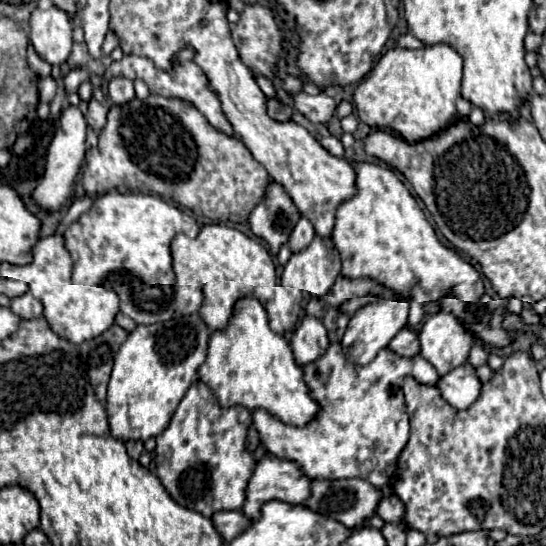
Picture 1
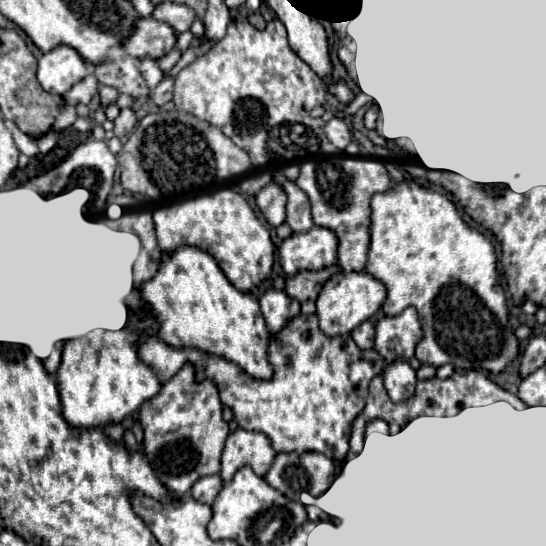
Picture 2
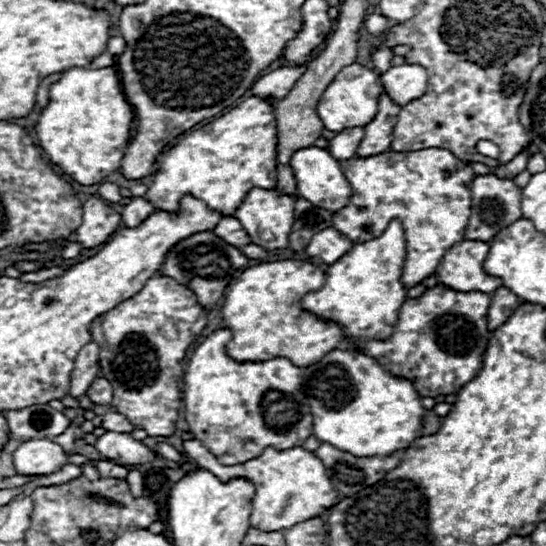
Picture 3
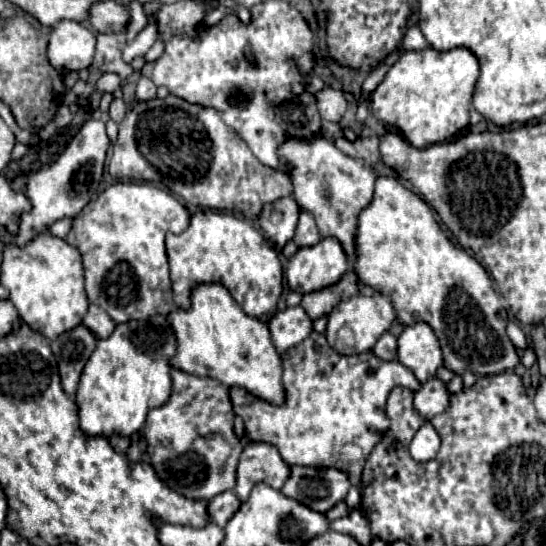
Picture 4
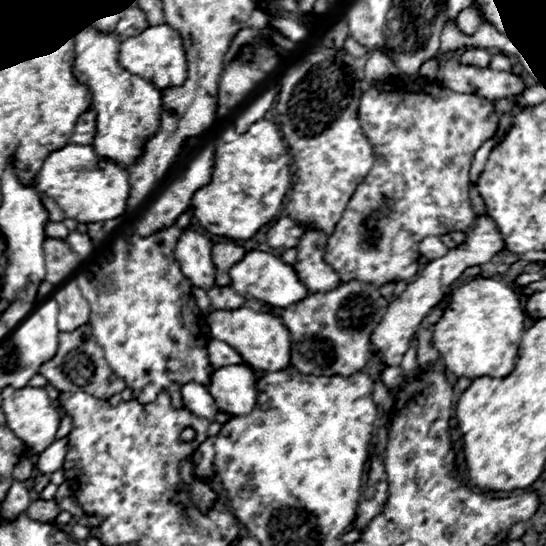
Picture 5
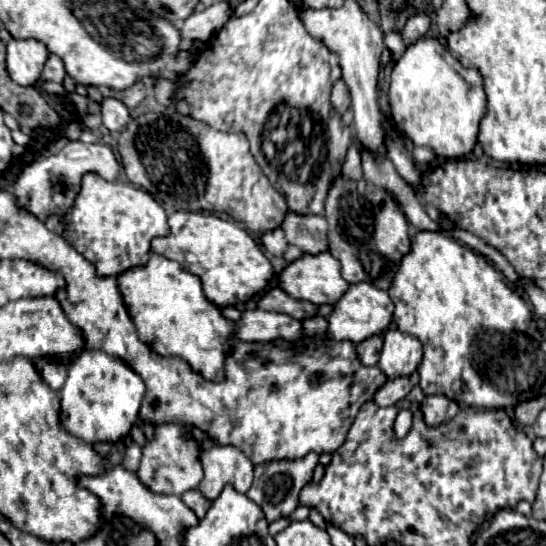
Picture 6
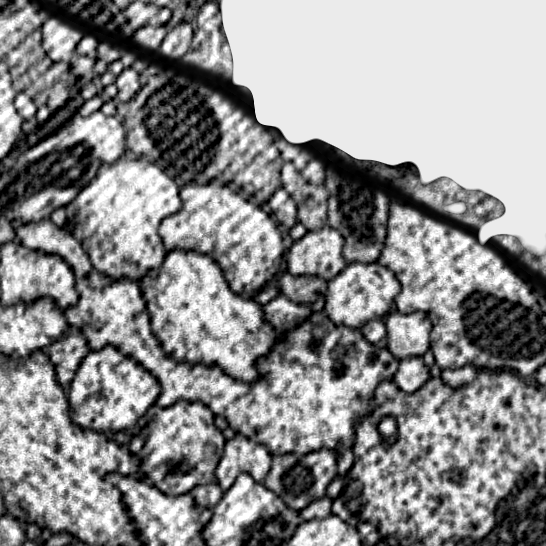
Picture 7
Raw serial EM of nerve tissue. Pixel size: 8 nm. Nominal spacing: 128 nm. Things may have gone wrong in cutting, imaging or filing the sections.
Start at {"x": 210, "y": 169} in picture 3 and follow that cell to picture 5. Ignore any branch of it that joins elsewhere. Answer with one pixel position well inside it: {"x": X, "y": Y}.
{"x": 292, "y": 470}

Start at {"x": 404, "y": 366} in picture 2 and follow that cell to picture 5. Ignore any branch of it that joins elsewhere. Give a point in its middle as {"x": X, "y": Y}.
{"x": 199, "y": 400}

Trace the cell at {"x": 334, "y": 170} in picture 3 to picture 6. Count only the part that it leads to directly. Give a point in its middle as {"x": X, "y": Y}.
{"x": 367, "y": 310}

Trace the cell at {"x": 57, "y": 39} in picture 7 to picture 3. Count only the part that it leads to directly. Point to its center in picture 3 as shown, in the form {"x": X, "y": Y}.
{"x": 34, "y": 456}

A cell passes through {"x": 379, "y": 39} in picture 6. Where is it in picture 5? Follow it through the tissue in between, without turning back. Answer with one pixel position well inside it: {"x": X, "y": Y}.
{"x": 390, "y": 338}

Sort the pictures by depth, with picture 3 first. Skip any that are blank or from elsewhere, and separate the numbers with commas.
3, 1, 4, 2, 7, 6, 5

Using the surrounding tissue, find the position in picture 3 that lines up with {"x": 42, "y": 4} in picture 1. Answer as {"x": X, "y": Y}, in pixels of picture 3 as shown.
{"x": 9, "y": 473}

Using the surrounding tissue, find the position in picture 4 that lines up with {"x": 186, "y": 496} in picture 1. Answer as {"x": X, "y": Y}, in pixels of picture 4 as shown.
{"x": 191, "y": 479}

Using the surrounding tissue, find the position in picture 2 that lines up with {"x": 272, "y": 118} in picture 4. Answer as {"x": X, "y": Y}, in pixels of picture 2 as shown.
{"x": 278, "y": 138}

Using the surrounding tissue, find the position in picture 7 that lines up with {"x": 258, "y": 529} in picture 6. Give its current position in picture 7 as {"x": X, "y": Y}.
{"x": 265, "y": 521}

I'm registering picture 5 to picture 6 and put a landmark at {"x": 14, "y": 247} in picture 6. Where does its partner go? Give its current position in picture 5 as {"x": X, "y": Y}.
{"x": 187, "y": 33}

